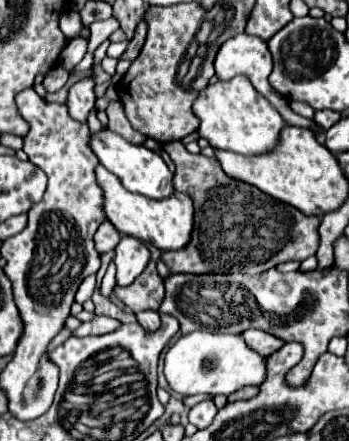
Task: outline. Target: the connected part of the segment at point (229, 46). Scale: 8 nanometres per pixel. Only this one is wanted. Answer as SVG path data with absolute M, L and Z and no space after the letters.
M238 34L238 36L234 36L234 38L228 38L228 40L220 46L220 50L218 50L218 54L216 54L214 68L216 68L216 76L218 76L220 80L230 80L230 78L234 78L234 76L238 76L238 74L248 76L250 82L252 82L252 86L282 114L282 118L284 118L288 124L310 128L310 130L316 132L318 140L324 142L324 132L318 128L318 124L316 124L314 120L306 120L306 118L298 116L298 114L290 108L288 100L270 86L268 74L272 72L272 56L270 56L270 50L268 50L268 46L266 46L264 40L260 40L260 38L256 38L256 36L250 36L250 34Z

